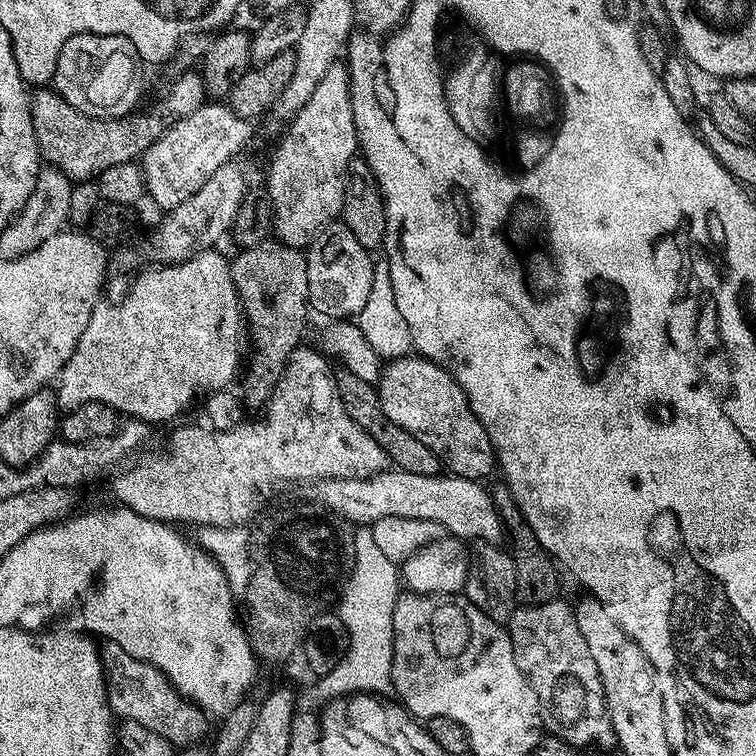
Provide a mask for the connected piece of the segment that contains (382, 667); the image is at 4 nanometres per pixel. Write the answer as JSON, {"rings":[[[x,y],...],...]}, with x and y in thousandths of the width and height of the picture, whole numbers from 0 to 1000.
{"rings":[[[491,702],[470,705],[471,726],[466,759],[455,771],[455,782],[447,790],[447,813],[460,835],[460,858],[455,873],[442,881],[430,894],[417,902],[425,927],[433,929],[472,915],[508,918],[520,909],[519,903],[519,847],[521,839],[521,802],[532,778],[525,747],[495,720]]]}

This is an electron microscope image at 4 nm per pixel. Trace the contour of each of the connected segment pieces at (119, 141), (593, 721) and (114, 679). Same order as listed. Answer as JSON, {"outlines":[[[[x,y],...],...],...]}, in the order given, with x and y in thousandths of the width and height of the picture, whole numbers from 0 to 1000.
{"outlines":[[[[243,93],[238,102],[222,116],[218,127],[206,132],[197,148],[176,147],[157,156],[115,153],[108,146],[93,140],[67,115],[53,114],[41,123],[42,165],[48,179],[48,192],[53,194],[54,208],[67,221],[87,230],[97,241],[120,241],[135,231],[146,220],[176,216],[225,167],[241,161],[257,146],[272,136],[270,102],[263,94]]],[[[737,791],[721,799],[684,803],[669,821],[669,835],[693,898],[712,918],[721,964],[763,992],[771,992],[776,984],[811,988],[815,967],[810,964],[796,897],[765,831],[758,800]]],[[[139,851],[132,857],[132,874],[138,878],[143,934],[155,948],[202,963],[233,987],[249,987],[255,981],[269,980],[265,978],[275,963],[274,955],[270,954],[271,943],[254,927],[243,925],[210,884],[167,865],[161,854],[146,851]]]]}

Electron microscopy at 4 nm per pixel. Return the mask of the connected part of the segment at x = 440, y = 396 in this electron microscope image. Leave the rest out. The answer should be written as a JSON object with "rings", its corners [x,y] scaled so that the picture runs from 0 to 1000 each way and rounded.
{"rings":[[[554,468],[515,475],[507,483],[500,509],[503,536],[516,553],[526,558],[558,590],[574,595],[583,615],[597,628],[618,635],[639,636],[657,618],[656,597],[648,585],[648,574],[632,558],[627,542],[622,542],[611,511],[589,487]]]}

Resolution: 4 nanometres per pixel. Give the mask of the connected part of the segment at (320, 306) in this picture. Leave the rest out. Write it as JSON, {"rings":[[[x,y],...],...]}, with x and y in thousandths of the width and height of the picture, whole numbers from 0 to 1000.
{"rings":[[[444,294],[429,303],[417,317],[413,319],[410,327],[406,329],[405,337],[407,340],[407,351],[405,352],[405,373],[407,374],[407,399],[414,409],[418,407],[429,418],[439,418],[434,421],[470,421],[475,418],[479,405],[484,405],[484,394],[489,394],[489,378],[492,377],[492,351],[495,348],[488,329],[479,325],[479,320],[474,320],[474,315],[468,315],[468,310],[463,310],[463,304],[456,302],[454,295]]]}

